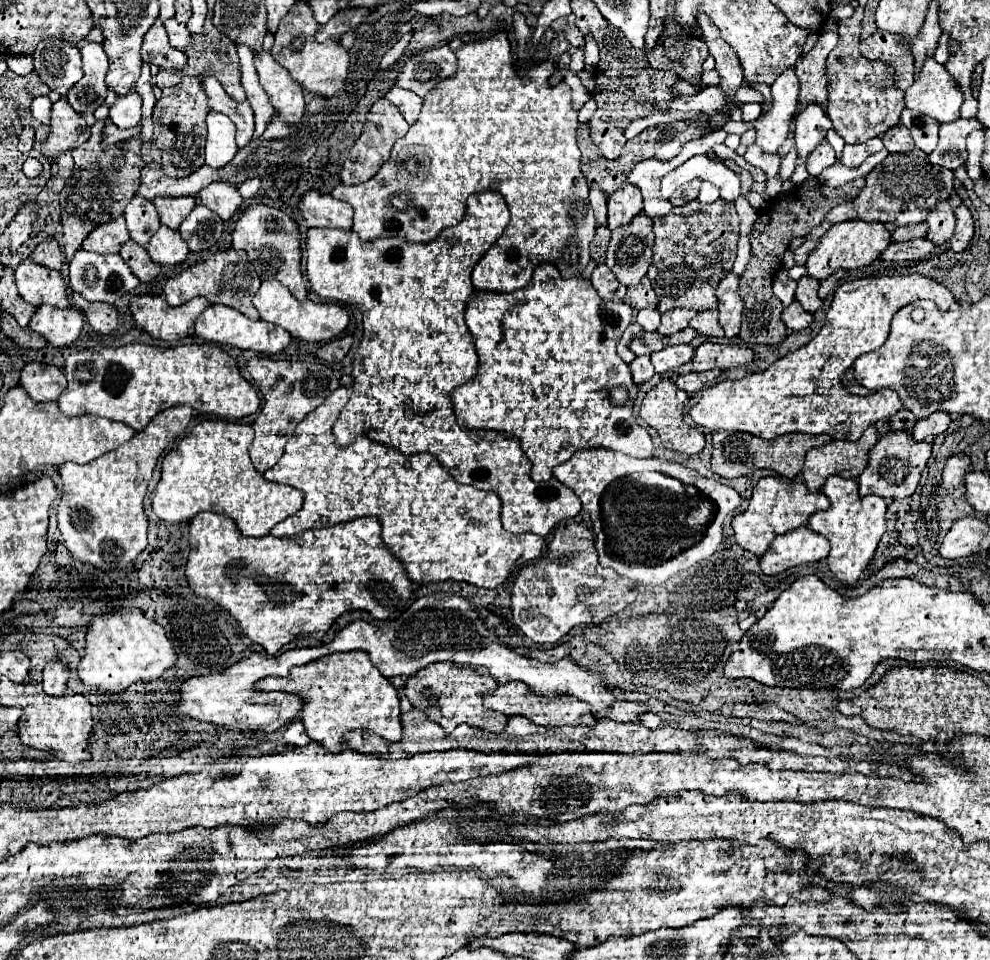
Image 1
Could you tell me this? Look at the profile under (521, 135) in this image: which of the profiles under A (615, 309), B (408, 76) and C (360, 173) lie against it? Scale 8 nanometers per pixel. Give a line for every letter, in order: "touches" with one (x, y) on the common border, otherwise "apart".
A: touches (530, 279)
B: touches (445, 78)
C: touches (382, 165)

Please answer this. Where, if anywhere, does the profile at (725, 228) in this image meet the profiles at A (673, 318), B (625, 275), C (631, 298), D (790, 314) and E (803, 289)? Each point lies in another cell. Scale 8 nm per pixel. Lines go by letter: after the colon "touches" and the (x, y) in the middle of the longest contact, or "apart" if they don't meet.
A: touches (680, 307)
B: touches (652, 247)
C: touches (654, 290)
D: apart
E: apart

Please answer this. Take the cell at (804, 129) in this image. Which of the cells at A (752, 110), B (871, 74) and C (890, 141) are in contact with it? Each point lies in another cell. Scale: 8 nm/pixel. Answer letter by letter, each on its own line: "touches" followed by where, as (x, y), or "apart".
A: apart
B: touches (828, 117)
C: apart

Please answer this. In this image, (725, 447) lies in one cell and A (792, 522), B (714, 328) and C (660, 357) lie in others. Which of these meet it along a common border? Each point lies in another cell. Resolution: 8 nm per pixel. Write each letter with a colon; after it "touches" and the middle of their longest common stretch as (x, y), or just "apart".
A: touches (787, 479)
B: apart
C: apart

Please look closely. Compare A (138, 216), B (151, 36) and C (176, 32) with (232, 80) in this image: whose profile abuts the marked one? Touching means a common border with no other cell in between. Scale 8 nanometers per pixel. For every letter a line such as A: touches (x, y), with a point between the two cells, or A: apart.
A: apart
B: touches (186, 62)
C: touches (191, 44)

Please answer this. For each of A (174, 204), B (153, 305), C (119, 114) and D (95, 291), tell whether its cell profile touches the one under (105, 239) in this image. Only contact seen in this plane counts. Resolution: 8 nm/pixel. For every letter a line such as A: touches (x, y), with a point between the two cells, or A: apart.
A: apart
B: apart
C: apart
D: touches (99, 252)

